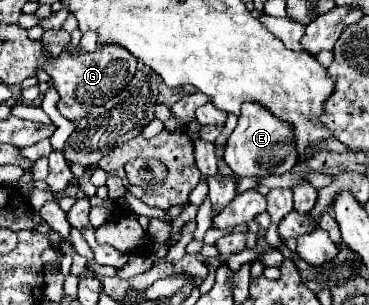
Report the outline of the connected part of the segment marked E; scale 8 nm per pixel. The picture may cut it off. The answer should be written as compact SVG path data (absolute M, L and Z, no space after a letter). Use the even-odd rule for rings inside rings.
M244 103L238 117L238 127L232 131L226 143L224 159L232 173L238 177L264 177L264 175L282 175L298 163L298 153L294 145L294 135L288 123L274 117L258 103Z

